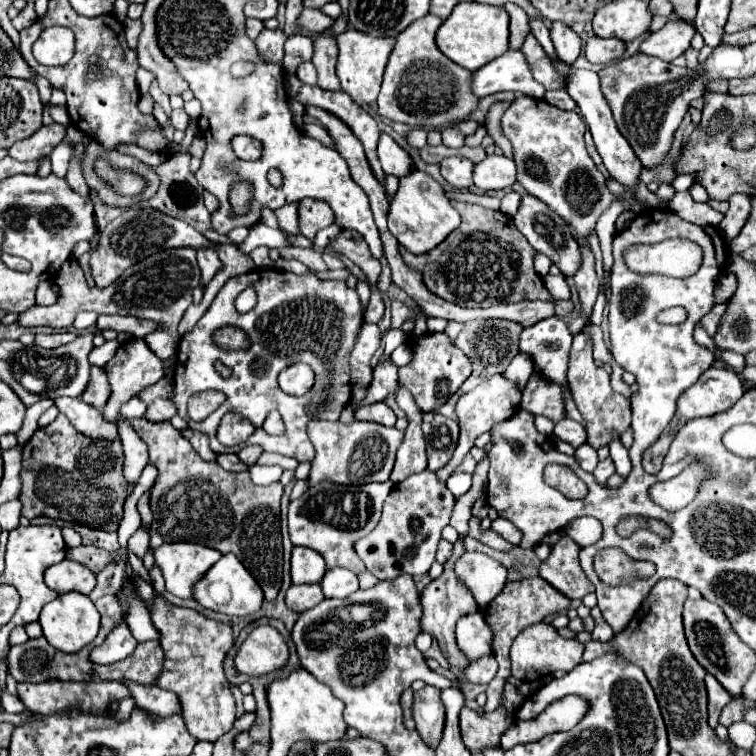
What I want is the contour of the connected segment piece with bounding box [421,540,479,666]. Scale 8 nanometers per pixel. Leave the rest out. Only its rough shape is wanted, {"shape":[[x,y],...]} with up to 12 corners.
{"shape":[[455,542],[445,570],[421,592],[423,628],[455,666],[467,666],[455,642],[455,622],[477,612],[457,580],[465,552]]}

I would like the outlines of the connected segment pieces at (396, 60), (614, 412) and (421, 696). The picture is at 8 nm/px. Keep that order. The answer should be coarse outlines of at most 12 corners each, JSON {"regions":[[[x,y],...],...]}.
{"regions":[[[441,20],[397,36],[379,116],[409,126],[477,106],[469,70],[435,46]],[[573,338],[569,390],[585,418],[587,442],[609,446],[631,426],[629,400]],[[439,688],[415,692],[415,722],[431,748],[441,740],[445,710]]]}

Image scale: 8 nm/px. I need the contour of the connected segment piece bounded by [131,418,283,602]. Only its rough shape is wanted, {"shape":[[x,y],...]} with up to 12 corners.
{"shape":[[131,420],[159,476],[151,546],[233,552],[275,600],[283,484],[205,462]]}

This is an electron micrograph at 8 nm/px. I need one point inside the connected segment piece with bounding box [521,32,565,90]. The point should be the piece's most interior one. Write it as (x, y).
(543, 72)

